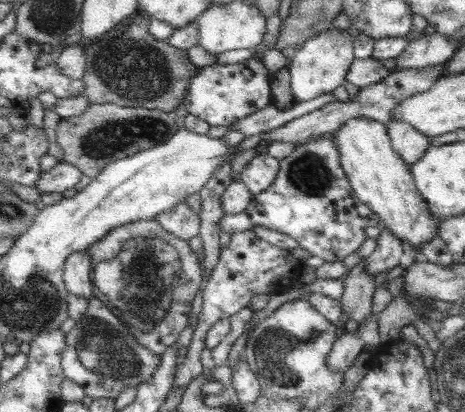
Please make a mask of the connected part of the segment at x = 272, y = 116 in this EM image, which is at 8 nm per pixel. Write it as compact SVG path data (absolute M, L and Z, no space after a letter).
M324 93L316 95L316 98L313 99L295 101L290 108L276 108L269 104L262 107L262 110L257 110L253 114L248 114L248 116L236 120L234 124L228 126L228 129L246 137L266 133L266 131L284 126L286 122L290 122L294 118L300 118L301 115L308 114L308 112L312 112L311 110L321 108L321 106L332 101L335 101L334 97L330 93Z

